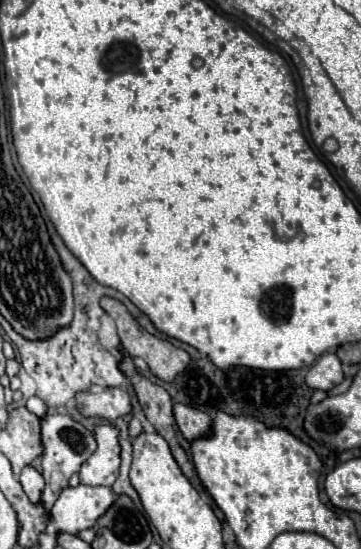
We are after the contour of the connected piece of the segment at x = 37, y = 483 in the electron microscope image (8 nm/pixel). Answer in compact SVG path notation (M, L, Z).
M25 467L23 473L19 475L19 483L21 483L21 487L27 493L31 503L41 501L41 491L45 487L45 481L43 481L43 475L39 471L35 471L33 467Z

